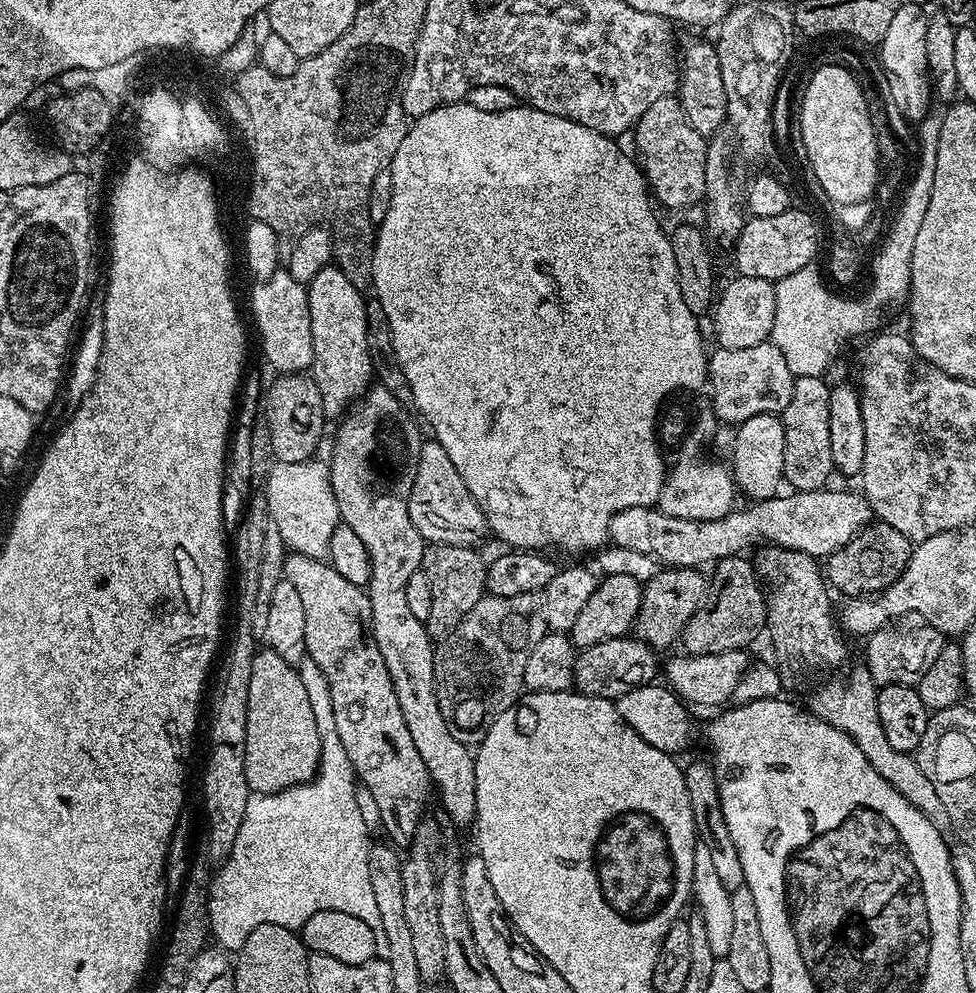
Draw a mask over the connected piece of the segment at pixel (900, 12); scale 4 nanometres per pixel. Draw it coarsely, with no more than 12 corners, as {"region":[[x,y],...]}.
{"region":[[901,3],[878,45],[904,112],[919,122],[934,100],[928,17]]}

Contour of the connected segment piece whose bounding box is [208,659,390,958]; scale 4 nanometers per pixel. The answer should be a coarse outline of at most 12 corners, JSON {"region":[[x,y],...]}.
{"region":[[298,671],[320,766],[249,795],[211,877],[209,929],[342,910],[382,934],[370,831],[326,674]]}

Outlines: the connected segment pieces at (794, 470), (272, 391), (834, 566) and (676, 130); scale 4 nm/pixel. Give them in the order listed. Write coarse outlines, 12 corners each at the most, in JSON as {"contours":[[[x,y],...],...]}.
{"contours":[[[797,376],[782,419],[784,480],[819,492],[834,476],[824,376]],[[280,374],[262,396],[275,459],[313,459],[322,394],[308,374]],[[867,524],[827,557],[827,583],[844,598],[889,588],[913,541]],[[680,101],[637,122],[636,152],[657,205],[699,205],[708,144]]]}

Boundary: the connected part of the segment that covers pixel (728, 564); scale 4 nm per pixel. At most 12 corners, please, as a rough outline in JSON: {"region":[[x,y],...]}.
{"region":[[751,559],[716,561],[686,622],[690,656],[747,649],[766,628]]}

